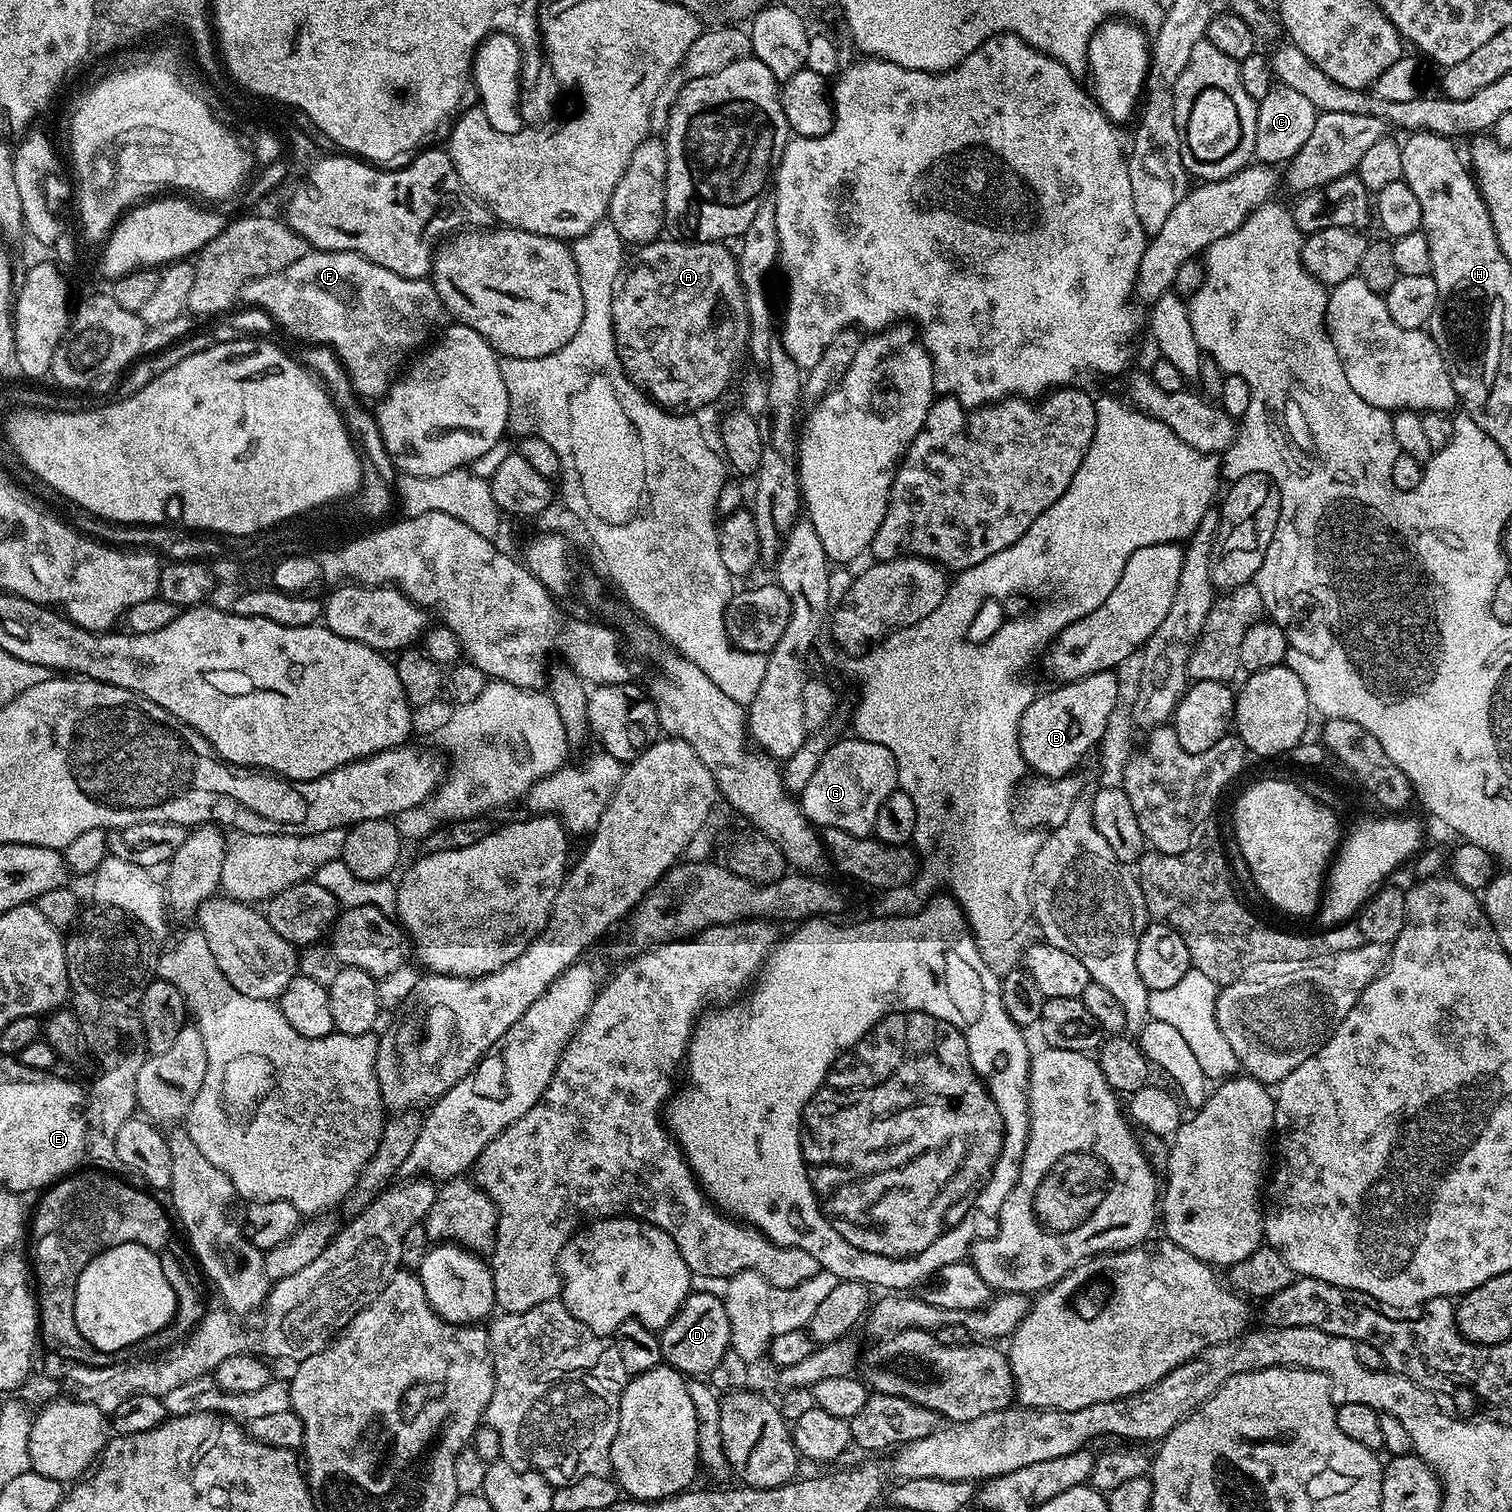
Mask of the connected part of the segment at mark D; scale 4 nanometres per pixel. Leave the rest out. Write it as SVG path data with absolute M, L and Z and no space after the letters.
M689 1291L684 1299L684 1305L674 1314L674 1318L665 1328L659 1329L660 1358L669 1368L683 1372L688 1378L708 1378L711 1371L722 1361L722 1356L732 1347L730 1338L730 1318L726 1314L723 1299L711 1294L702 1294Z

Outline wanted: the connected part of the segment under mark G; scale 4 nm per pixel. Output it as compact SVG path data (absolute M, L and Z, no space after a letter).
M859 738L829 743L818 770L806 782L806 790L798 794L800 809L808 821L821 829L837 828L846 834L871 836L876 831L878 809L898 788L898 766L894 754L878 742Z

